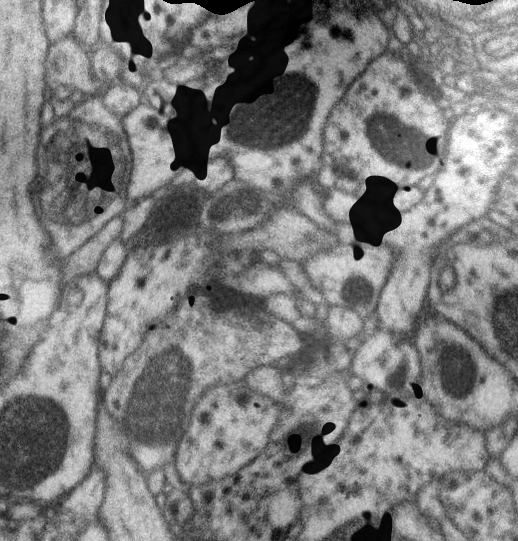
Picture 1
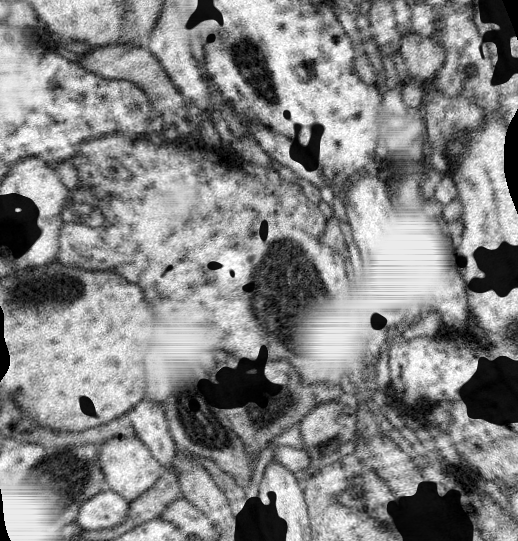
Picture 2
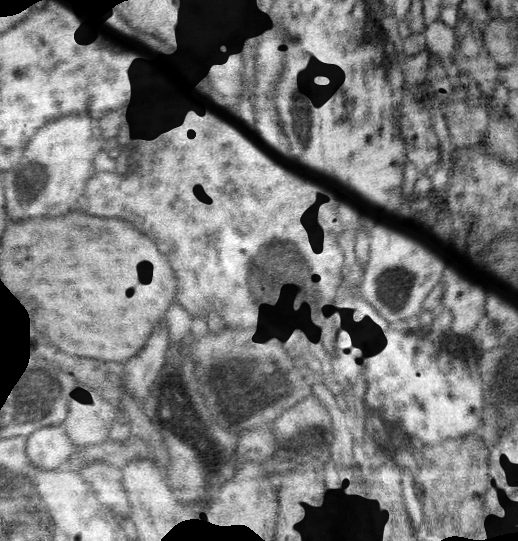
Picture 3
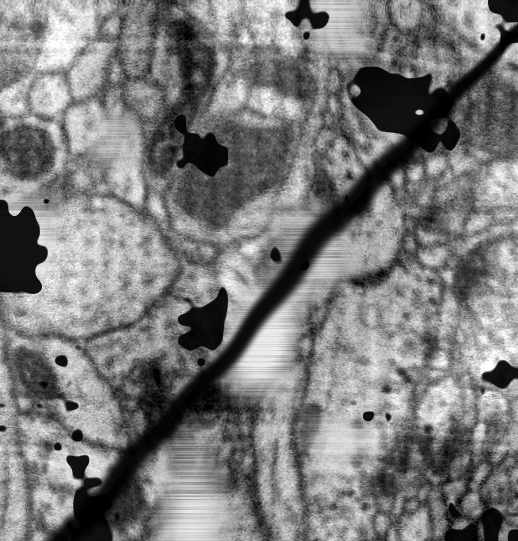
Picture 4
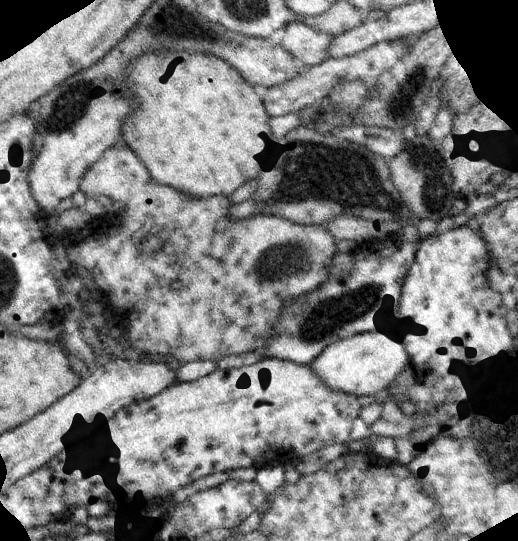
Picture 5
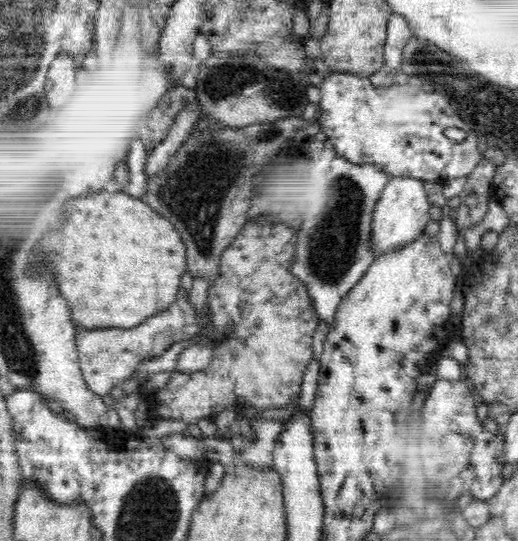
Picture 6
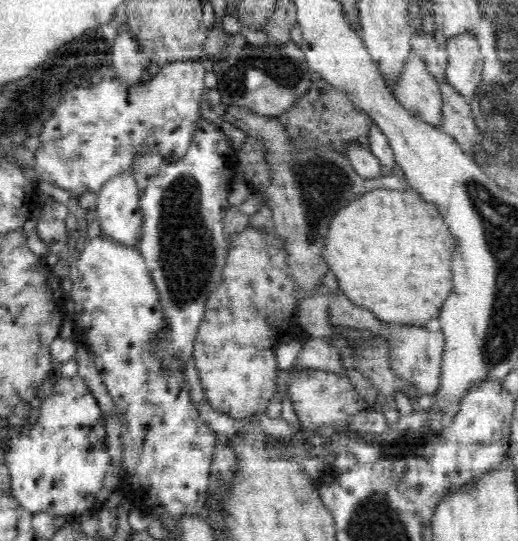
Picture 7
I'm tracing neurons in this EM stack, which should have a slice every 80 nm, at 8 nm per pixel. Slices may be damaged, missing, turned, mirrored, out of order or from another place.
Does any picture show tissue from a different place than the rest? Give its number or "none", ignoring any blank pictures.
1

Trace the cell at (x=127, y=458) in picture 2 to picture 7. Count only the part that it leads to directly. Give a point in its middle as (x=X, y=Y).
(x=417, y=92)

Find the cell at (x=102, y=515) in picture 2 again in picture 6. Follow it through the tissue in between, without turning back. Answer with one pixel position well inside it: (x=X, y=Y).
(x=61, y=88)

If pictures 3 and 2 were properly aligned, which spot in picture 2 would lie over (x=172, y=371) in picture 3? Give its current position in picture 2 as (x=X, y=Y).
(x=183, y=394)

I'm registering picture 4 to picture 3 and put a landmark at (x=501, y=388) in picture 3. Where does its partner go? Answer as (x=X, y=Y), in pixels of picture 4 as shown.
(x=465, y=108)

